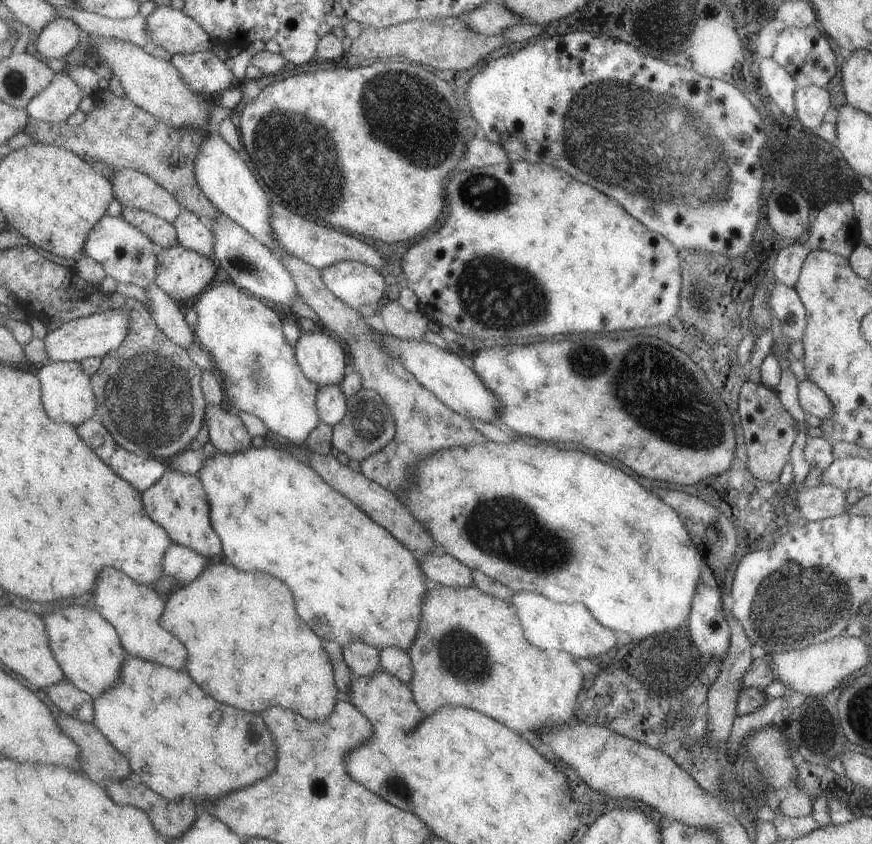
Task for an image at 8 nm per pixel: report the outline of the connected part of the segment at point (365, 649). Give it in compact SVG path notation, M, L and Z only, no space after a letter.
M351 642L343 646L343 656L349 668L358 676L374 676L381 669L381 651L369 644Z

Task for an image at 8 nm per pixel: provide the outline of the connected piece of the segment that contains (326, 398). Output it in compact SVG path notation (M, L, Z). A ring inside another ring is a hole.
M341 384L320 387L318 411L323 422L335 427L345 418L348 410L348 396Z

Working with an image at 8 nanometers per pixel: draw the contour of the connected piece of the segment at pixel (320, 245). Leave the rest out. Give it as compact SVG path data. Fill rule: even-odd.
M275 202L271 204L271 214L273 214L271 228L273 228L277 240L281 242L281 246L287 248L292 255L298 256L307 264L318 269L324 269L337 264L337 262L357 260L384 271L385 258L383 258L383 254L377 248L365 244L363 240L351 236L350 233L345 234L345 232L339 232L331 226L323 226L323 224L315 222L312 218L303 218L299 214L283 208L281 204L275 204Z

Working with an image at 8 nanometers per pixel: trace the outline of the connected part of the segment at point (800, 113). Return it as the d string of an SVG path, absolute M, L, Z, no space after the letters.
M817 85L797 86L793 92L795 115L805 128L817 129L828 112L829 93Z

